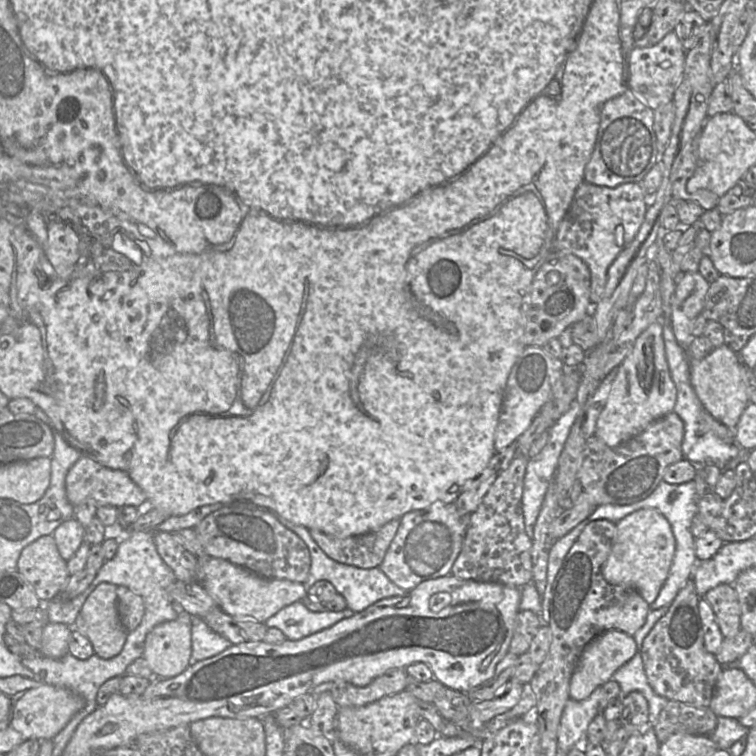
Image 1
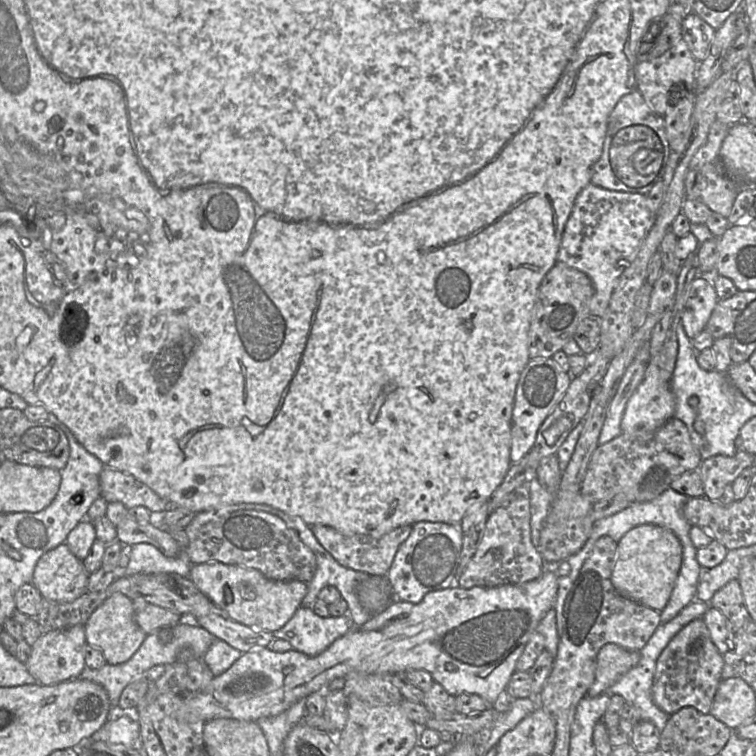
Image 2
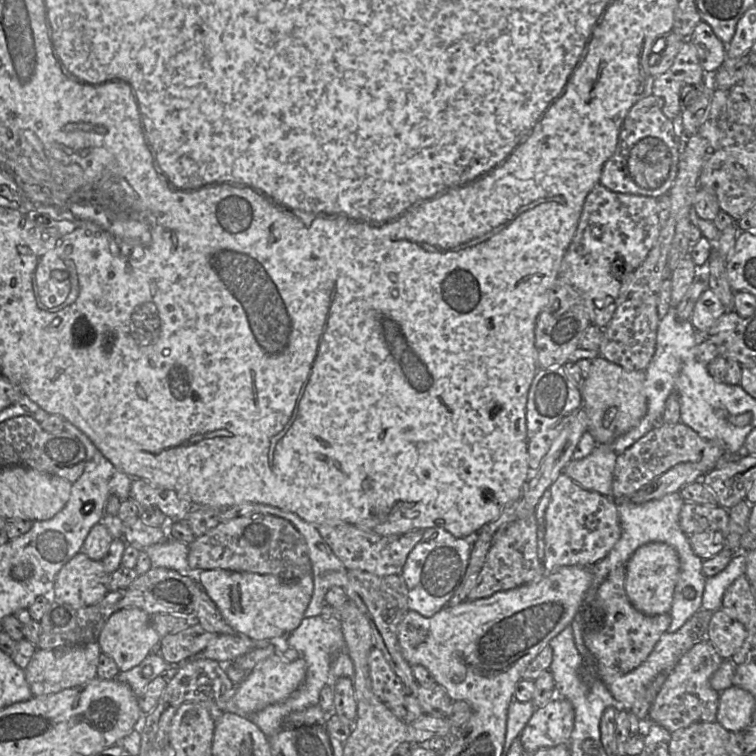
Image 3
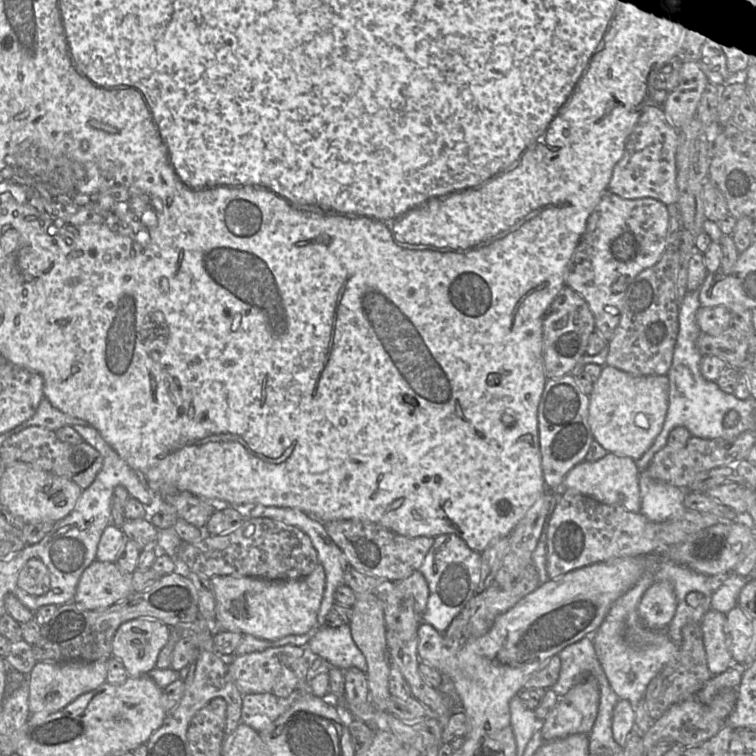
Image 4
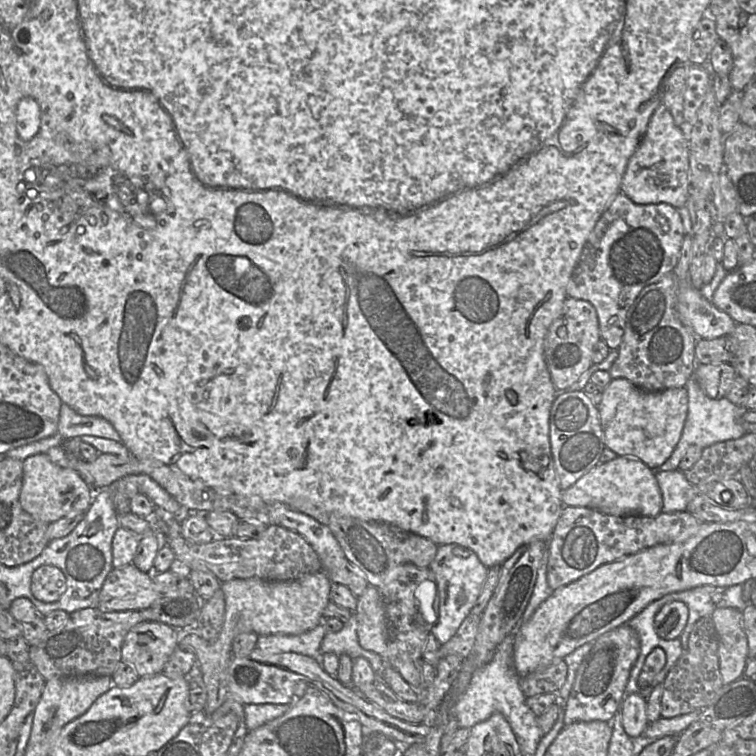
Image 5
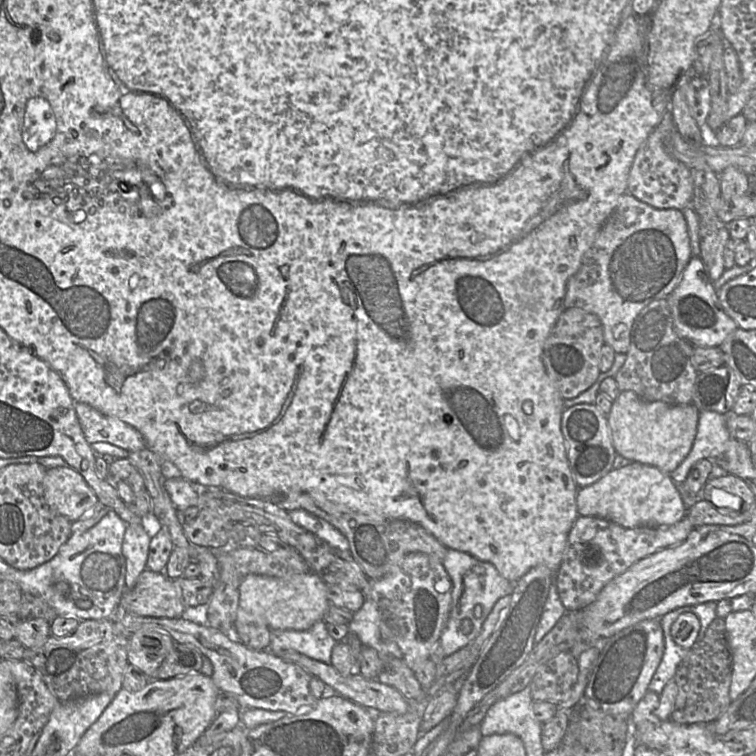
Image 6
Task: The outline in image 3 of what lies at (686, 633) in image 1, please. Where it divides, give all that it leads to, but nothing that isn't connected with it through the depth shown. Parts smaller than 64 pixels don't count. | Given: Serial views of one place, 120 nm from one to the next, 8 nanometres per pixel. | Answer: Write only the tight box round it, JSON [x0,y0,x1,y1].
[649,639,723,733]

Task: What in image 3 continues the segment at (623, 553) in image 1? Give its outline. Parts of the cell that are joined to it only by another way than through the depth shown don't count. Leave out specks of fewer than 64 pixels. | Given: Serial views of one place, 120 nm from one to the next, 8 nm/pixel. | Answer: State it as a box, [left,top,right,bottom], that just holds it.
[625,542,680,615]

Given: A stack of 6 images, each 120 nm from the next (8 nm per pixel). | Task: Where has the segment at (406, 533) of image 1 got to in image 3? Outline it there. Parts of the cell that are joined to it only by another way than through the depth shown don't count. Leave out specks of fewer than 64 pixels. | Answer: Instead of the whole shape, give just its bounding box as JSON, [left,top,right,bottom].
[401,527,473,617]

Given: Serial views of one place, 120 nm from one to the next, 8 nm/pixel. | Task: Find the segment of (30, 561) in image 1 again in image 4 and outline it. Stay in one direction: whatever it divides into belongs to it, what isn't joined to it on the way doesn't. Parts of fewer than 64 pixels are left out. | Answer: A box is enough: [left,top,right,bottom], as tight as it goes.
[74,560,134,610]

